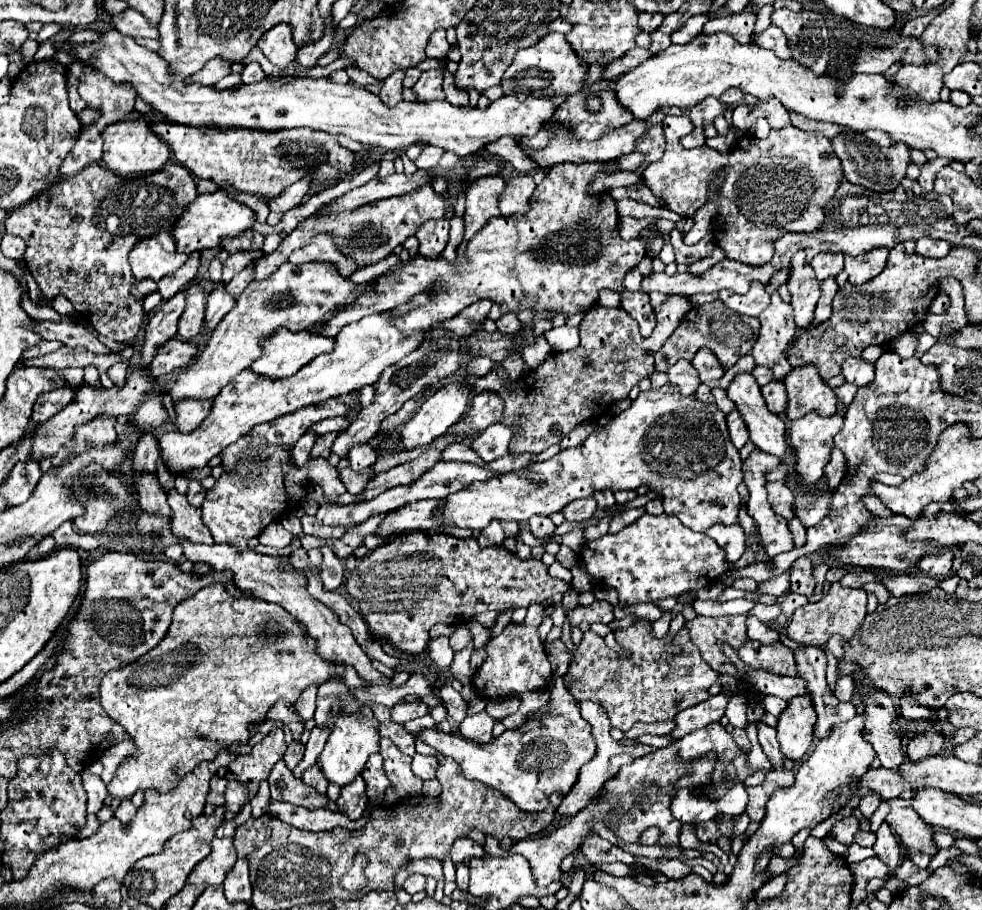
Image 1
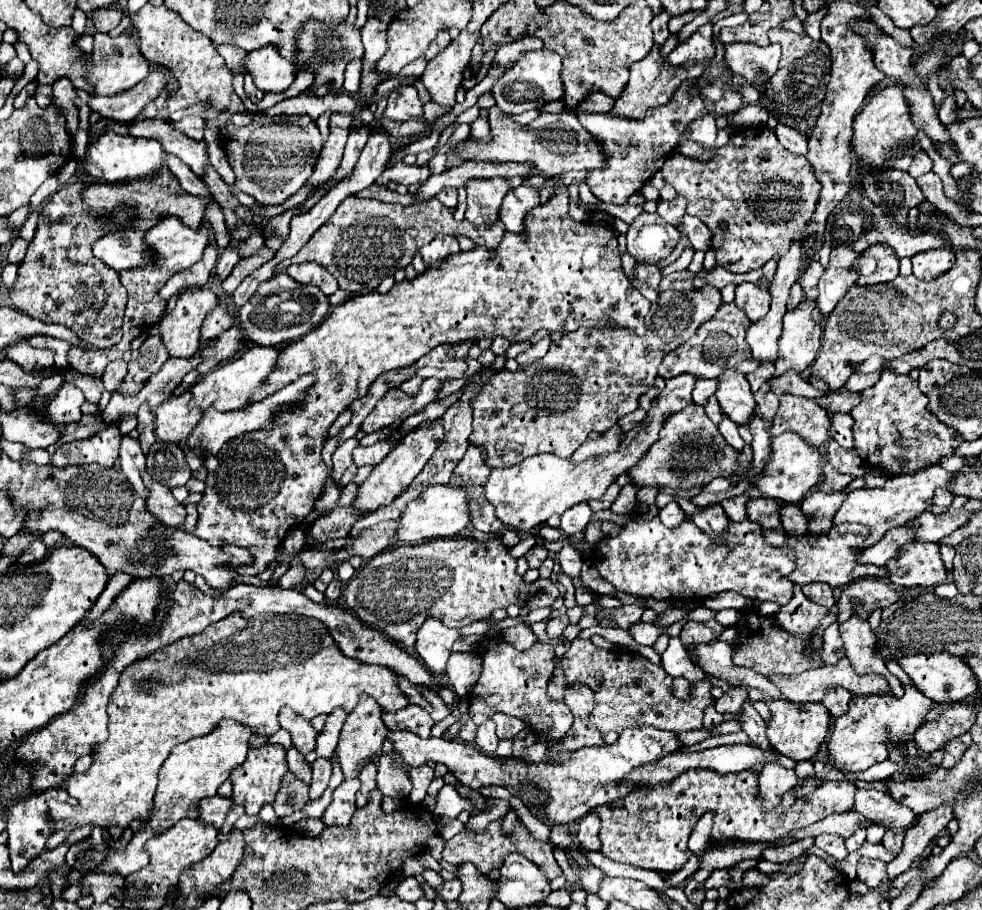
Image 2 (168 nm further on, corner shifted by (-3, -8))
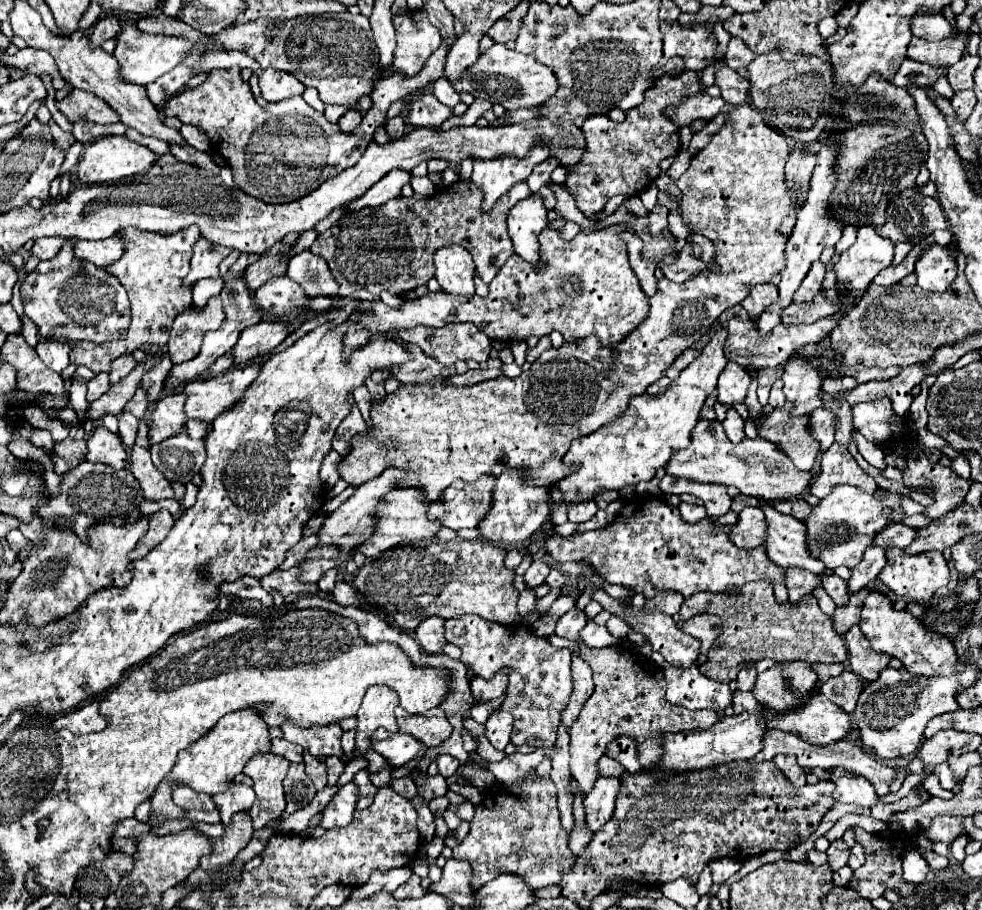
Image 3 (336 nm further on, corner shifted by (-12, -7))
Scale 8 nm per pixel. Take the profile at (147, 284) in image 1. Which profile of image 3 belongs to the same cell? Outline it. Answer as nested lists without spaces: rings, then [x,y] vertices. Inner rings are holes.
[[[192,225],[188,229],[182,229],[174,235],[160,235],[160,233],[148,233],[140,229],[124,229],[120,233],[124,241],[128,241],[124,257],[116,261],[116,265],[108,267],[106,271],[116,275],[120,283],[126,287],[130,303],[132,303],[132,323],[128,329],[128,335],[124,341],[112,341],[104,345],[76,345],[72,349],[72,363],[74,365],[86,365],[94,373],[98,371],[110,371],[110,363],[124,355],[132,353],[134,349],[140,349],[144,343],[160,345],[164,347],[168,341],[168,333],[172,327],[172,321],[178,313],[192,307],[192,289],[182,285],[182,279],[190,271],[190,257],[196,241],[202,237],[200,231]]]

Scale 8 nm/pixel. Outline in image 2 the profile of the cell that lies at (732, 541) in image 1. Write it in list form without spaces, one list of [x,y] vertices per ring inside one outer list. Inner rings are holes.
[[[713,504],[713,506],[707,506],[695,514],[691,514],[693,522],[709,536],[713,538],[715,542],[723,540],[723,530],[731,524],[731,520],[725,516],[721,504]]]

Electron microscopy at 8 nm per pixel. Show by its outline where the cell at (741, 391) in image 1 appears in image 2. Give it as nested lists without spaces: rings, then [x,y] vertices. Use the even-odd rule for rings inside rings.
[[[733,368],[723,370],[723,374],[717,378],[717,402],[727,418],[731,418],[735,424],[749,424],[749,418],[755,410],[755,400],[749,388],[749,382],[745,376]]]

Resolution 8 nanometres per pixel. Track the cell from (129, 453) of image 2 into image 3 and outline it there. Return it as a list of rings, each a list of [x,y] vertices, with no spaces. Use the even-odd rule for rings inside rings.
[[[120,413],[118,415],[118,427],[120,427],[120,437],[126,449],[132,449],[138,433],[138,419],[132,413]]]

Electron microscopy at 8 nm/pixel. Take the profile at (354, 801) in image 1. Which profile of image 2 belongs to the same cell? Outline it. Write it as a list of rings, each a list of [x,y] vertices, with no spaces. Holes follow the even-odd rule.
[[[343,780],[343,784],[333,792],[333,802],[329,804],[329,808],[323,812],[321,820],[327,826],[347,826],[347,822],[351,820],[353,812],[357,810],[355,806],[355,792],[359,790],[359,780]]]

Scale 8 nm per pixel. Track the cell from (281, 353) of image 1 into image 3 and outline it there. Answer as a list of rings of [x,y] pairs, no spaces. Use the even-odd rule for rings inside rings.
[[[250,363],[248,367],[230,369],[228,373],[216,375],[206,381],[192,381],[186,385],[188,395],[184,411],[188,417],[214,421],[218,415],[232,409],[248,391],[252,381],[258,377],[262,363]]]

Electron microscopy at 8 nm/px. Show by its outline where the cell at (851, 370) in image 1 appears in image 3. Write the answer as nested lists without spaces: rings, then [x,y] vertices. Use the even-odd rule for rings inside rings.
[[[818,407],[816,411],[810,413],[810,431],[820,441],[822,451],[826,451],[834,443],[834,425],[836,425],[836,415],[830,409]]]

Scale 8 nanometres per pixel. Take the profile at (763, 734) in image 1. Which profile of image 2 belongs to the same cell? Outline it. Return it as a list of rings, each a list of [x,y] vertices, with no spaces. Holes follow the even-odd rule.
[[[745,702],[741,708],[741,714],[737,716],[741,730],[749,736],[753,744],[759,744],[761,748],[771,748],[769,740],[765,736],[765,720],[759,716],[759,712],[753,708],[751,702]]]

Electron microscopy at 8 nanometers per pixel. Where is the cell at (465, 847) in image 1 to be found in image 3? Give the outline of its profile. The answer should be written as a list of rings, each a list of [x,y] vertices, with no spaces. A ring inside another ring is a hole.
[[[534,771],[514,785],[496,783],[494,787],[488,787],[484,791],[482,803],[476,805],[468,835],[452,851],[454,859],[466,859],[472,865],[474,887],[482,887],[484,883],[496,879],[500,873],[520,873],[532,889],[542,889],[546,885],[560,883],[560,879],[572,871],[576,861],[576,857],[568,849],[566,831],[560,825],[560,815],[556,809],[556,787],[550,779],[534,779]]]

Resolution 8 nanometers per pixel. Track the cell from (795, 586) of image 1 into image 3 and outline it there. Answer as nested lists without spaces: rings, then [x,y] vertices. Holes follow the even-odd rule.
[[[824,575],[824,577],[822,577],[822,585],[824,585],[826,593],[832,597],[832,601],[834,601],[838,607],[842,607],[842,605],[848,603],[850,595],[848,595],[846,581],[842,581],[842,579],[836,577],[836,575]]]

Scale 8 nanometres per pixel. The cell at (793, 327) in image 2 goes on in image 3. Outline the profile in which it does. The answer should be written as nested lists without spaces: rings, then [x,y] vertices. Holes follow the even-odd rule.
[[[806,355],[790,357],[786,361],[782,381],[784,381],[786,399],[794,403],[792,415],[810,415],[816,407],[822,405],[822,401],[818,399],[822,381]]]

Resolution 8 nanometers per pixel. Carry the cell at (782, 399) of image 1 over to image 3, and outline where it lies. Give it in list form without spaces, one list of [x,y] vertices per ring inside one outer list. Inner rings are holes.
[[[776,381],[774,385],[772,385],[772,389],[770,389],[770,399],[768,399],[768,403],[770,403],[770,407],[782,407],[784,405],[784,401],[786,401],[786,397],[784,397],[784,393],[782,393],[782,381]]]

